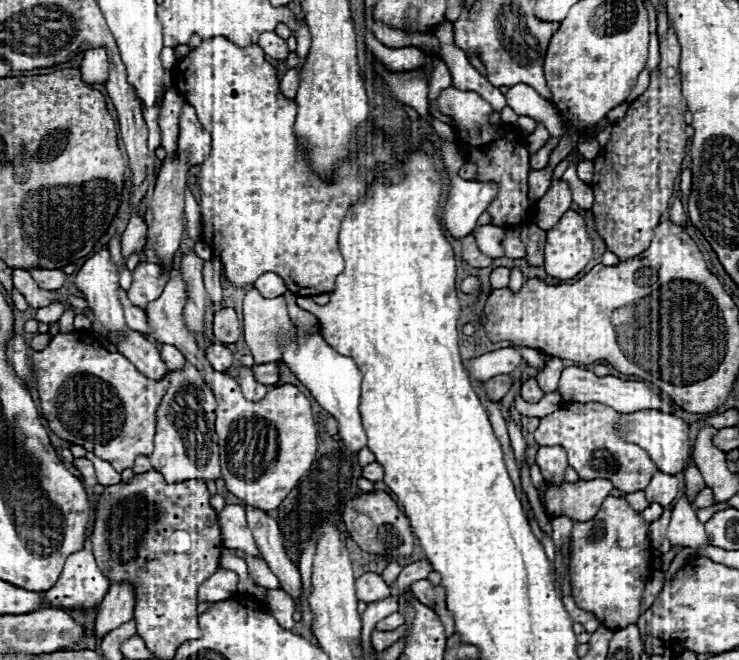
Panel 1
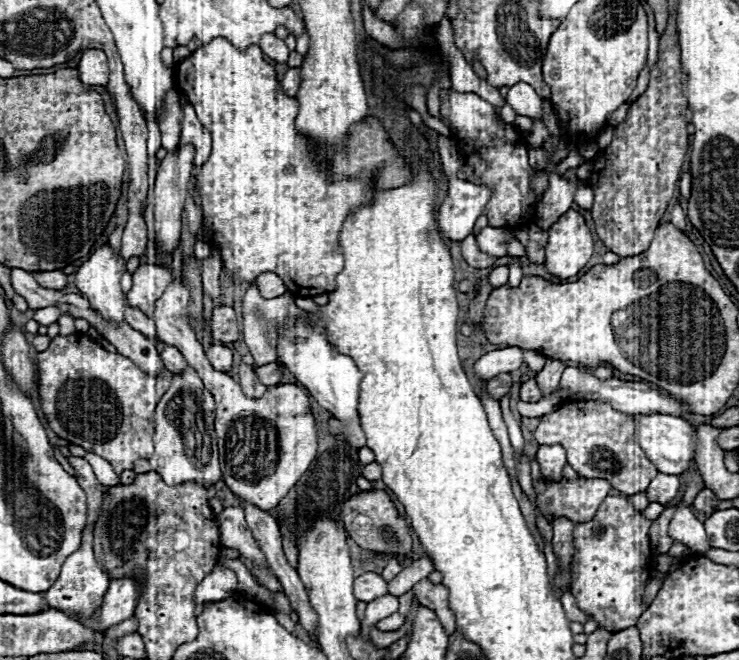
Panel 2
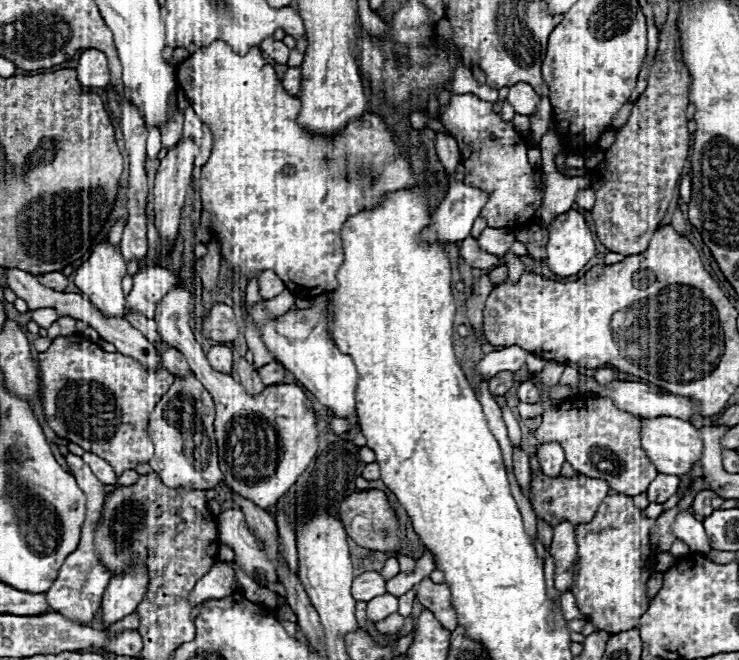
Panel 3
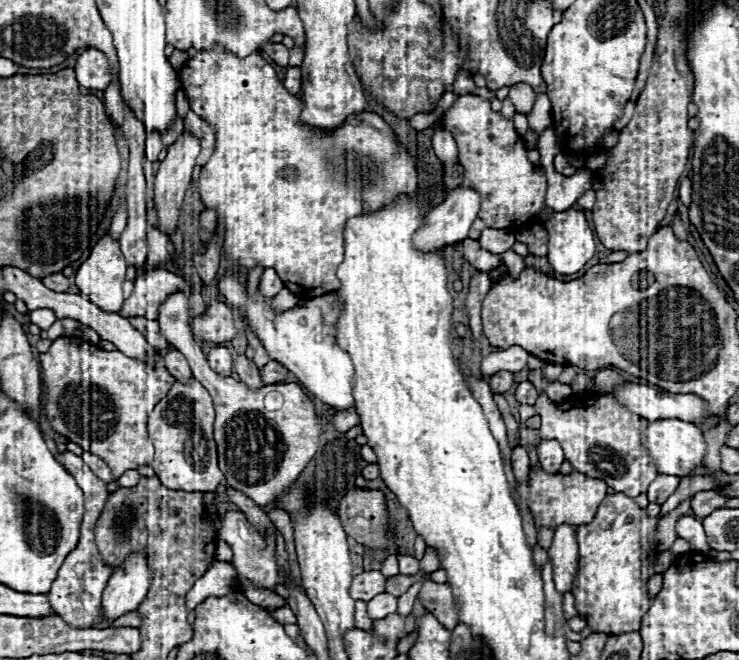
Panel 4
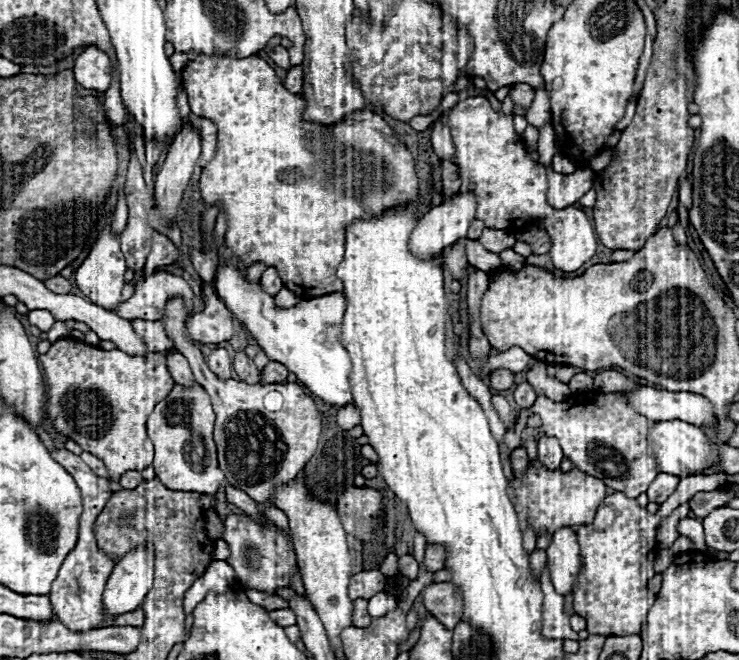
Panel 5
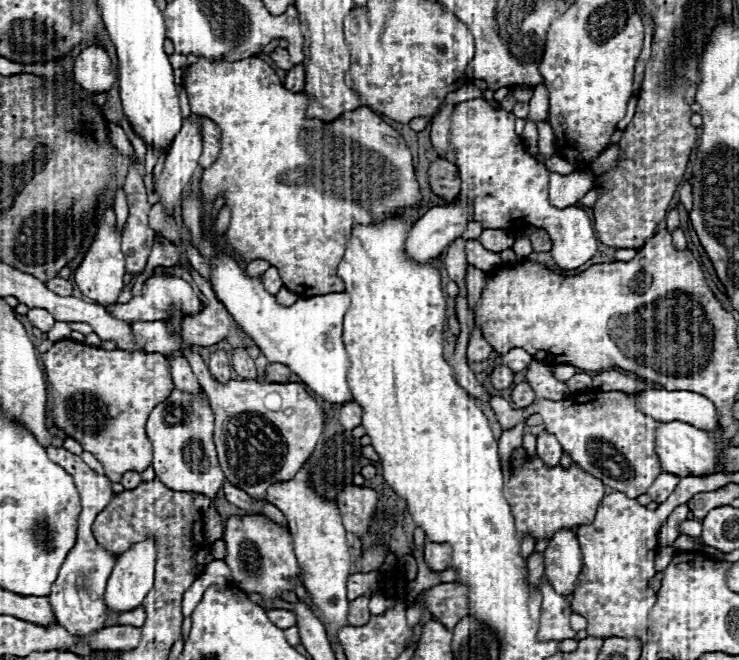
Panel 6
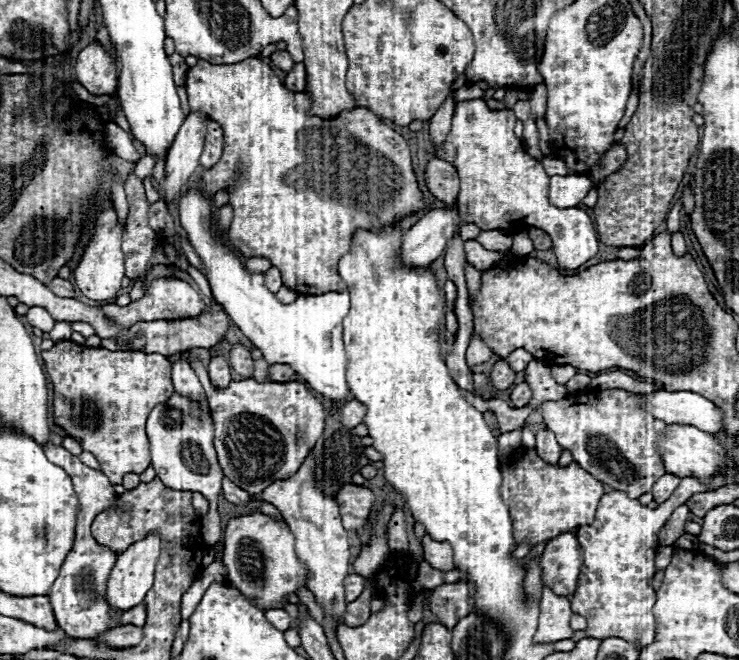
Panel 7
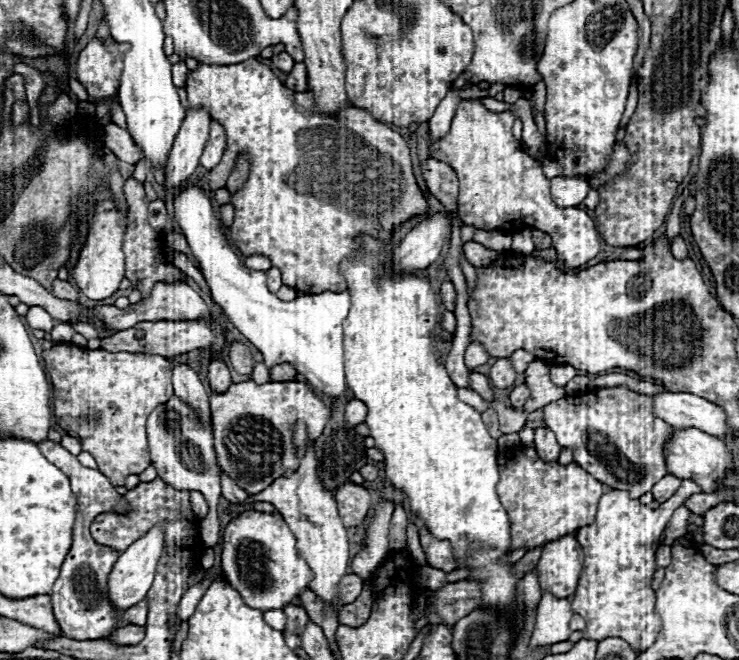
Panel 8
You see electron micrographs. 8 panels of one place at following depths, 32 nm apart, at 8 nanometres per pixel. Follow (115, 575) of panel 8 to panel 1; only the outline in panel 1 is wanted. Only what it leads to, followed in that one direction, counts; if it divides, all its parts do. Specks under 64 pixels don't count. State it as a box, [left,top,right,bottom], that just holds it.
[94,584,134,640]

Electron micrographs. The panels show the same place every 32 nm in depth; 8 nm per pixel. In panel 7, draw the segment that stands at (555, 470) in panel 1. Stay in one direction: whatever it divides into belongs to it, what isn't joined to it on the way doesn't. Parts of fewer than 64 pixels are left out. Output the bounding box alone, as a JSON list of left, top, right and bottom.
[536,430,562,464]

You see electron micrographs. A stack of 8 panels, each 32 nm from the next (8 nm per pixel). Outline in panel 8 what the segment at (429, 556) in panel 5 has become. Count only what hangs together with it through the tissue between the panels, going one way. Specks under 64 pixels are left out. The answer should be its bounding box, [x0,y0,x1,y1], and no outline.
[420,528,456,572]

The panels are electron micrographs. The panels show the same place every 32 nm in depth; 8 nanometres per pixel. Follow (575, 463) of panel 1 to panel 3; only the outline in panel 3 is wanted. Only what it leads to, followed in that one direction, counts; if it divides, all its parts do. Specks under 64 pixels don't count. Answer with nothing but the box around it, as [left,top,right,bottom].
[536,398,658,496]

